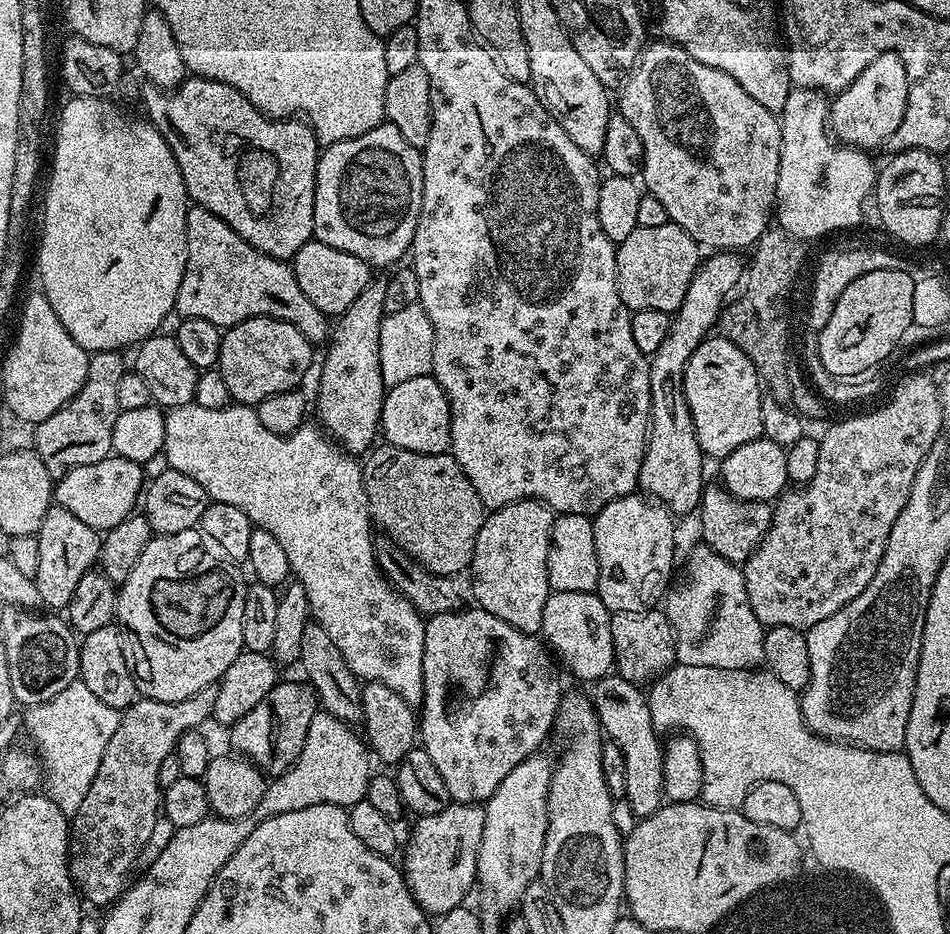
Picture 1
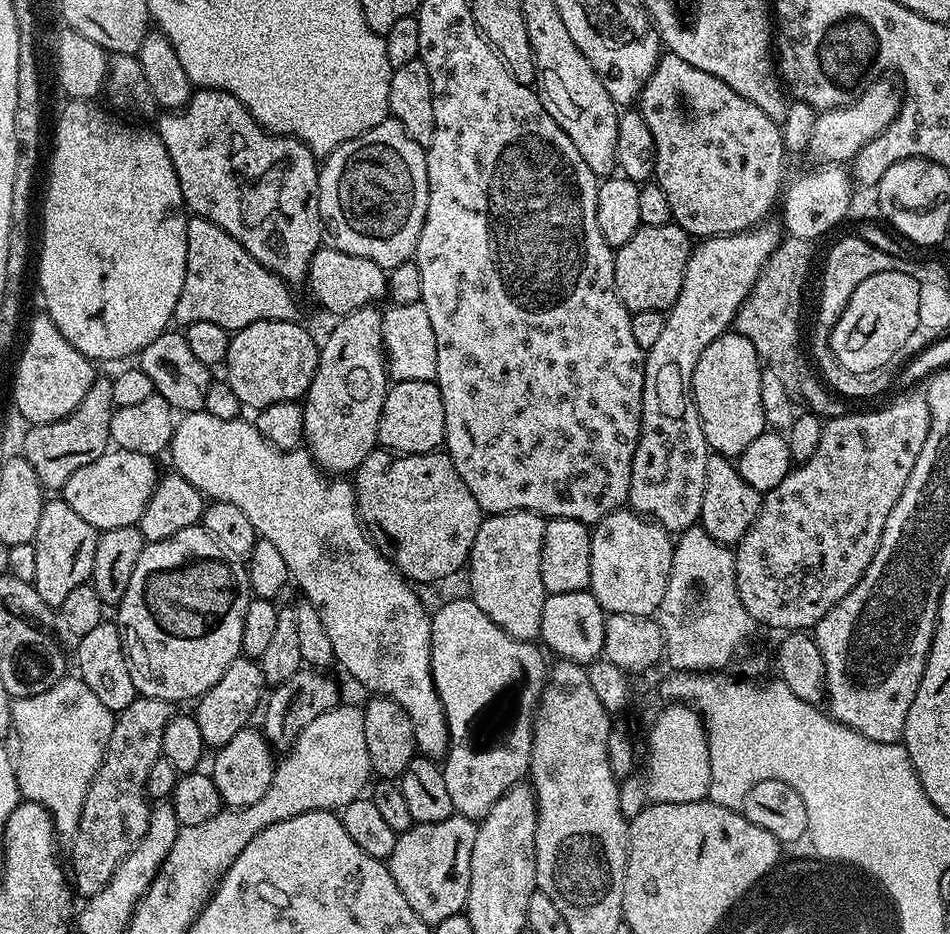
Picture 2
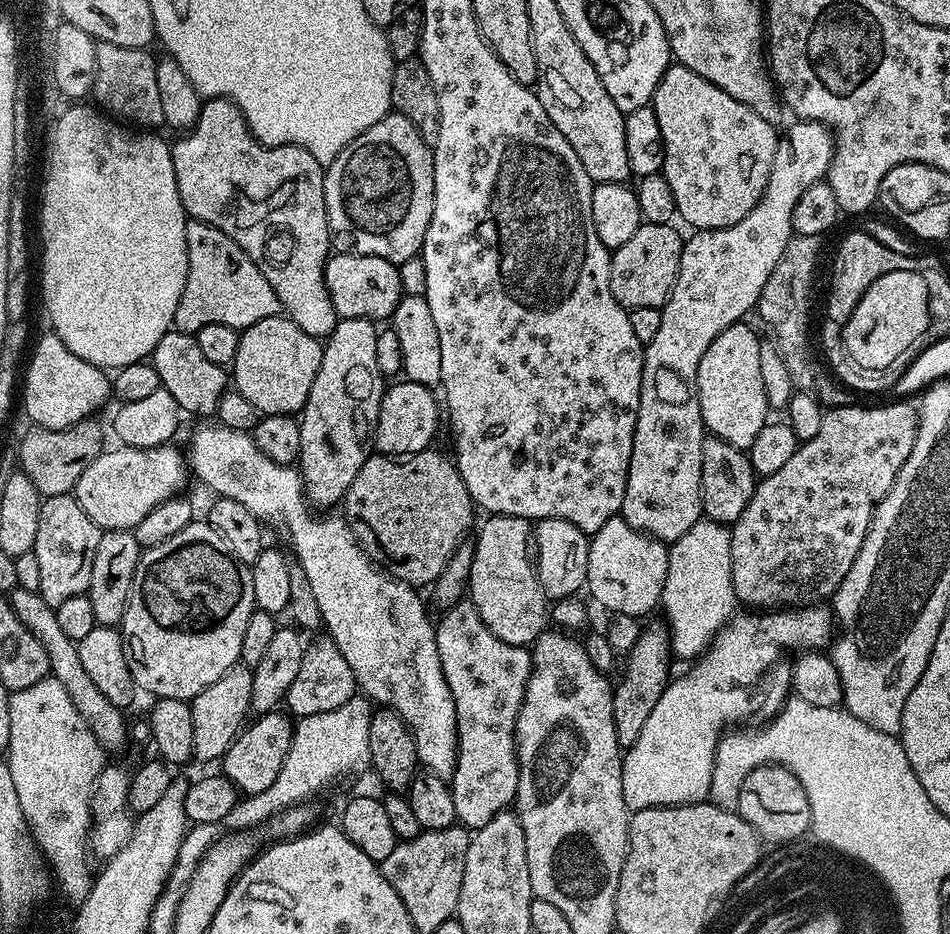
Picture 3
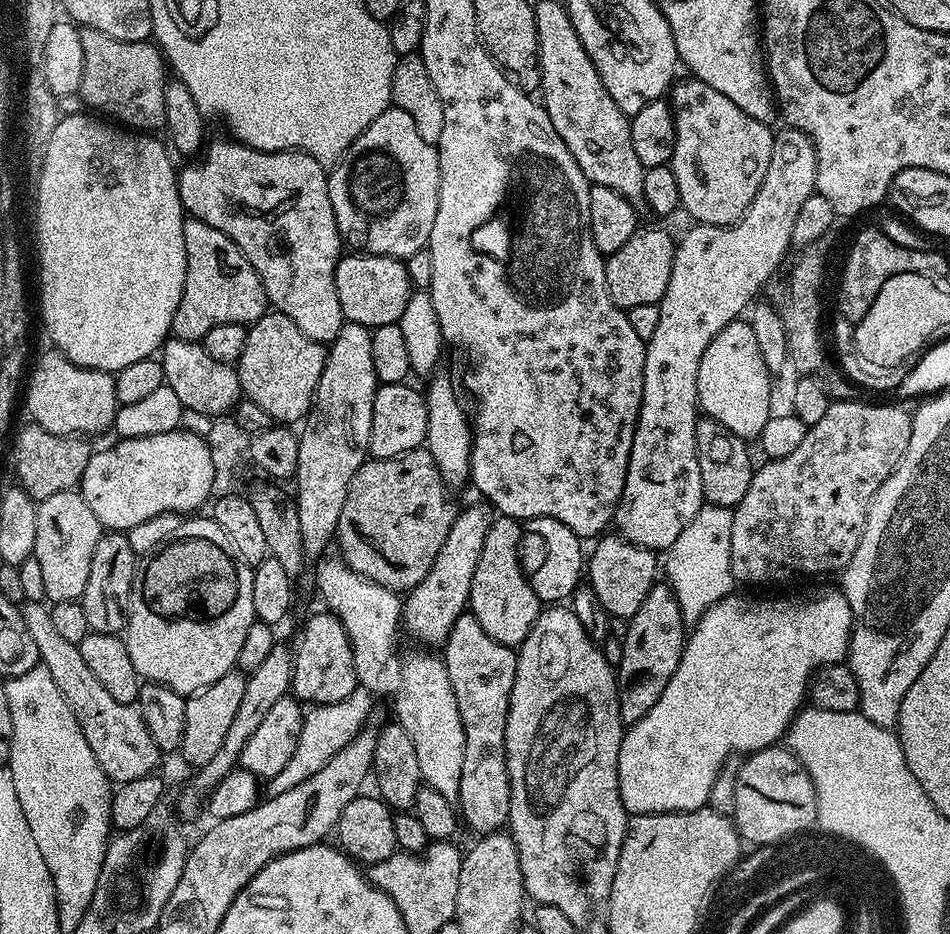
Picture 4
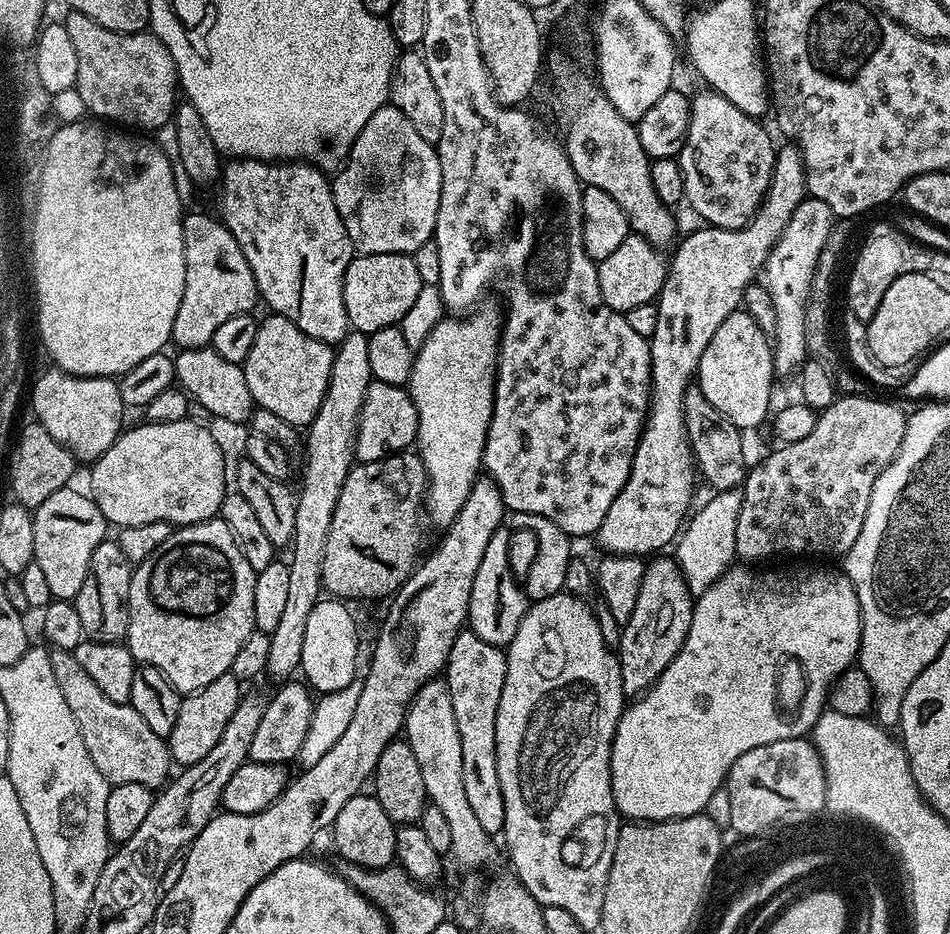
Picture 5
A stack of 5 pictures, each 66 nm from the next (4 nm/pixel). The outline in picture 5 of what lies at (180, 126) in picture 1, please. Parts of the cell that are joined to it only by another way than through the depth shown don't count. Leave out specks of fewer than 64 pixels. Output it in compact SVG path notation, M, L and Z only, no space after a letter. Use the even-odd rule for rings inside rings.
M236 158L223 165L218 184L219 188L221 187L220 212L218 211L219 219L224 222L233 222L232 220L253 220L253 224L248 224L244 229L239 229L239 231L236 232L236 240L239 242L240 248L244 252L246 262L250 266L250 270L256 279L256 291L259 299L263 301L263 303L265 300L265 302L272 307L269 309L271 309L275 315L290 318L290 322L294 322L294 326L298 326L298 330L310 334L310 338L318 338L322 342L333 346L339 345L340 341L343 340L350 331L348 315L346 314L346 302L344 301L344 275L352 261L354 249L350 234L338 214L338 206L334 202L334 194L332 193L332 185L329 177L311 162L269 162L266 160Z

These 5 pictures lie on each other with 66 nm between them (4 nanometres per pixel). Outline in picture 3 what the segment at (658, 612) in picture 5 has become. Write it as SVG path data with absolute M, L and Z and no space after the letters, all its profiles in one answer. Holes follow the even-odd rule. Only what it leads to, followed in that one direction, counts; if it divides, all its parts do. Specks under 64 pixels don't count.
M666 623L644 624L639 629L637 640L626 652L628 661L624 664L624 677L620 685L615 685L612 693L612 713L614 714L614 730L621 749L628 749L638 742L638 734L642 734L642 726L646 726L646 718L650 718L650 710L658 706L658 698L662 698L664 687L670 682L668 671L674 663L671 638Z

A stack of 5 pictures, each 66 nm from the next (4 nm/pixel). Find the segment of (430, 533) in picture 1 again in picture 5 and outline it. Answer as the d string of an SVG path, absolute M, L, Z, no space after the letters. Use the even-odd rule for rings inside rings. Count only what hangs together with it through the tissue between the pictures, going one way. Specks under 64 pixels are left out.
M405 450L395 453L381 460L357 463L348 472L348 477L344 485L340 487L338 496L338 506L334 508L334 518L330 522L330 534L326 538L326 550L322 558L322 585L328 588L333 597L349 598L348 596L385 596L391 597L402 585L411 578L413 572L418 567L418 561L421 559L420 543L424 540L424 524L426 525L426 497L428 494L428 471L422 462L419 454L412 450Z

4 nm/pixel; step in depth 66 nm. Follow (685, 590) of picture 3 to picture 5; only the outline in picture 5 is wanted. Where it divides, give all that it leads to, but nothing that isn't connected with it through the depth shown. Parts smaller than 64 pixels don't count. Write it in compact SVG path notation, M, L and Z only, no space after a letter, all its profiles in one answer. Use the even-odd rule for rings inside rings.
M732 489L713 495L697 513L691 515L676 542L675 559L683 570L688 588L701 594L723 576L736 558L737 524L741 514L743 491Z

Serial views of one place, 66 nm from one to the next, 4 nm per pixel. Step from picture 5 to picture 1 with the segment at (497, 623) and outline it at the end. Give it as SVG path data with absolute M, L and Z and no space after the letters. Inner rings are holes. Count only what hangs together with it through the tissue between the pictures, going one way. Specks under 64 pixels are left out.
M519 500L489 511L474 542L470 565L472 596L482 610L510 622L514 630L540 632L542 610L546 610L548 587L548 543L554 513L541 500Z

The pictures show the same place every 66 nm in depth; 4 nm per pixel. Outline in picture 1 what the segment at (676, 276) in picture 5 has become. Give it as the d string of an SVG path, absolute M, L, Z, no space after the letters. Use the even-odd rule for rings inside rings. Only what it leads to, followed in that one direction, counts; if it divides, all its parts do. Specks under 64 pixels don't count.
M884 52L870 62L850 82L847 90L831 97L828 106L828 127L835 139L861 150L873 150L887 145L890 134L902 126L902 114L906 114L908 101L908 75L902 58L896 52ZM716 250L712 256L703 261L697 268L694 278L690 282L690 290L686 290L686 298L682 298L682 306L672 316L670 334L662 341L662 346L650 358L650 398L652 409L648 419L648 443L644 446L644 457L640 467L639 491L643 495L660 501L673 514L693 513L700 504L700 495L706 487L704 480L704 463L706 457L698 446L698 438L694 430L694 422L690 414L690 406L686 402L684 393L684 371L690 354L701 342L708 339L710 333L717 327L720 313L724 311L726 301L731 297L734 289L739 285L740 278L746 267L743 259L739 260L737 253L732 250Z

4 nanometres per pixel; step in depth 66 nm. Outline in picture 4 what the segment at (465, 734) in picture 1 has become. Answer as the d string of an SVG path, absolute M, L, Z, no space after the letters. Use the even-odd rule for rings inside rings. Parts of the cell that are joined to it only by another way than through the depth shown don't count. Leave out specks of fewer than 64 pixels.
M465 614L454 622L454 626L450 630L448 637L444 639L442 645L442 659L446 670L450 674L450 686L454 686L454 698L458 698L458 714L462 714L462 730L466 734L466 754L462 757L462 782L458 786L458 815L462 821L463 827L468 827L470 831L476 832L477 837L488 836L492 832L501 831L508 823L508 815L510 814L510 778L506 770L506 754L504 753L504 739L506 738L506 714L510 706L510 690L514 690L514 674L516 673L516 652L509 645L502 642L494 642L494 638L490 638L490 634L486 634L486 630L482 630L482 626L478 626L478 618L474 618L471 614Z

